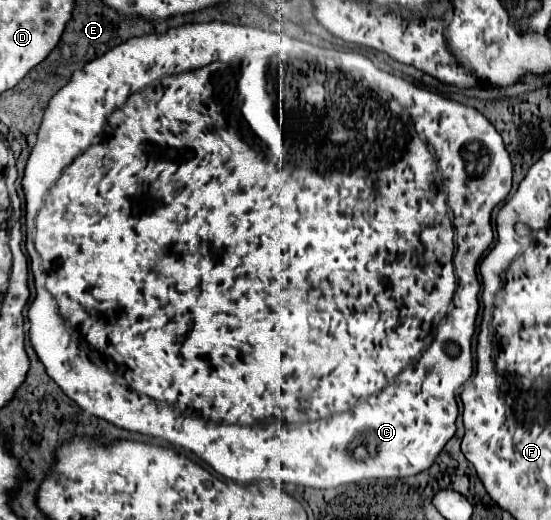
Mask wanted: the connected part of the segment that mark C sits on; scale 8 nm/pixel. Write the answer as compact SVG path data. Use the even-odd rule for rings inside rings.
M222 21L186 23L180 27L172 27L166 33L132 37L126 43L110 49L102 57L86 63L80 71L76 71L72 75L70 83L66 87L62 87L50 99L50 103L44 111L44 121L40 125L38 141L34 145L30 159L28 159L28 165L26 165L22 187L24 187L26 205L25 224L27 227L30 225L34 227L34 239L30 237L30 241L32 241L32 249L36 251L36 257L30 257L30 261L32 261L30 265L34 271L36 293L38 293L28 309L28 321L30 321L28 337L30 337L30 343L36 351L38 359L44 363L48 375L84 411L90 411L92 415L106 419L106 421L114 423L116 427L144 433L150 437L158 437L158 439L164 439L176 447L188 449L194 455L198 455L200 459L204 459L224 479L232 479L238 483L280 481L280 483L296 483L296 485L314 487L314 489L332 489L332 487L346 485L346 483L358 483L362 479L416 475L420 471L426 471L434 463L434 459L442 451L442 447L454 437L454 433L456 433L454 423L456 423L456 415L458 415L456 391L466 379L470 379L472 367L474 367L472 365L472 335L476 329L476 315L480 309L480 303L478 303L480 285L476 279L476 265L478 265L478 259L482 257L484 249L488 249L492 243L490 213L498 203L502 203L508 197L510 187L512 187L512 163L510 163L510 155L504 147L504 141L502 141L500 133L494 129L494 125L482 113L478 113L475 108L466 107L462 103L456 103L456 101L440 97L440 95L434 95L428 89L421 88L415 82L402 77L382 73L360 53L352 53L352 51L340 53L334 49L320 47L320 51L300 51L300 59L292 59L292 55L288 55L288 51L284 51L284 43L280 43L280 39L276 39L276 31L262 31L262 29L252 29L246 25L230 25L230 23L222 23ZM248 51L272 51L272 55L268 55L268 75L272 75L272 91L276 91L276 99L272 99L272 119L274 119L272 123L264 123L264 115L248 115L248 111L244 111L244 99L240 99L240 91L236 91L236 79L240 79L240 59L244 59L244 55L248 55ZM136 211L140 211L140 227L136 227Z

